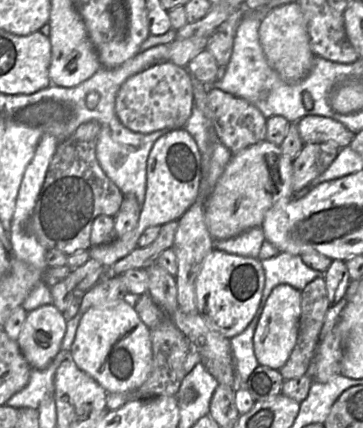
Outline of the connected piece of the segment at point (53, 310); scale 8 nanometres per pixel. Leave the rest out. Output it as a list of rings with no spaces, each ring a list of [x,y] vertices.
[[[53,304],[28,312],[17,339],[20,350],[31,366],[45,369],[61,350],[67,319]]]

